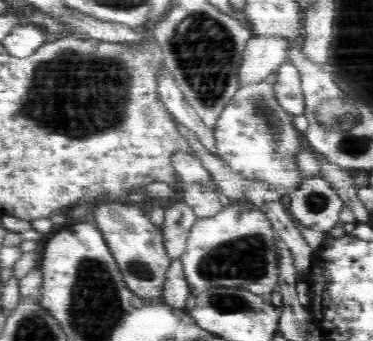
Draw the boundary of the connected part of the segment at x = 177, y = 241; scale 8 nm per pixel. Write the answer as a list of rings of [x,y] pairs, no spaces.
[[[178,197],[179,201],[173,206],[165,210],[165,219],[161,232],[164,238],[164,247],[171,258],[181,256],[186,249],[187,239],[189,238],[189,231],[192,224],[197,220],[194,212],[184,203],[181,202],[181,197]]]

